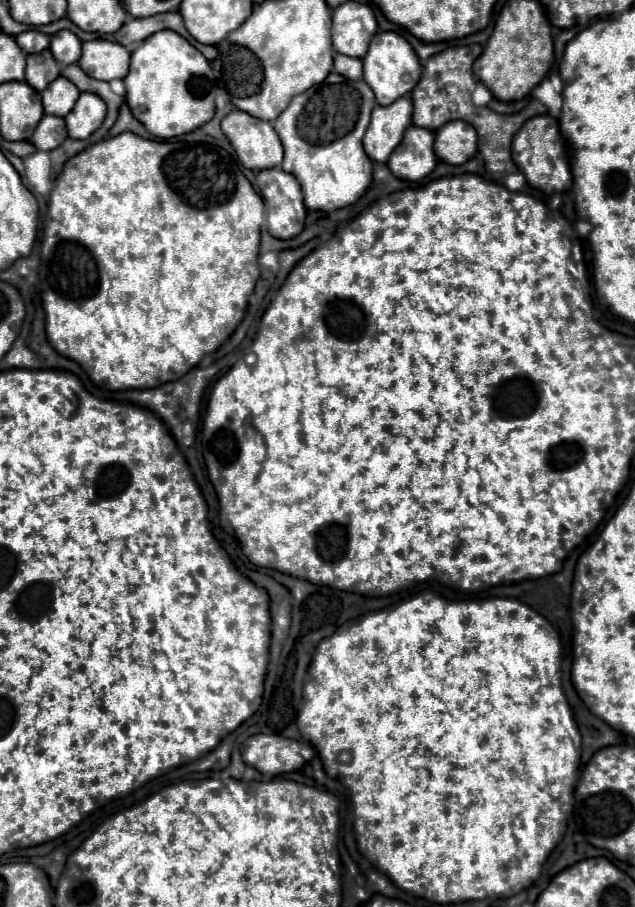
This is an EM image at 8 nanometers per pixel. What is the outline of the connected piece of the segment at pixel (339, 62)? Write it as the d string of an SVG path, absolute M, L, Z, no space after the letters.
M334 54L334 70L348 80L360 80L362 78L362 60L344 56L344 54Z

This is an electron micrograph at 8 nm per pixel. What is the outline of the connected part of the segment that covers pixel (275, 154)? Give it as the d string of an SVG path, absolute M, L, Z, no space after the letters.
M232 110L222 120L222 132L230 140L244 168L258 172L282 164L284 152L272 122L264 122L248 116L246 112Z

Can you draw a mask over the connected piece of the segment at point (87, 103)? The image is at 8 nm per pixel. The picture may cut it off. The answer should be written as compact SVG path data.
M82 92L76 102L76 108L72 108L72 112L64 118L68 136L76 140L86 140L94 130L100 128L104 116L106 116L104 100L100 100L96 94Z

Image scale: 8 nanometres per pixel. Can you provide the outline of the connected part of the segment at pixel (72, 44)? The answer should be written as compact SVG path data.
M60 30L50 36L50 52L60 64L74 64L80 60L80 40L70 30Z

